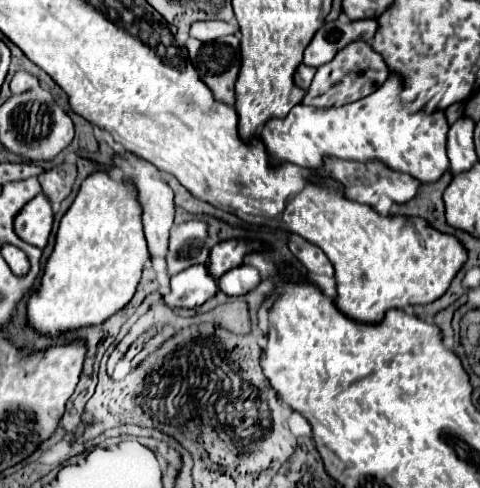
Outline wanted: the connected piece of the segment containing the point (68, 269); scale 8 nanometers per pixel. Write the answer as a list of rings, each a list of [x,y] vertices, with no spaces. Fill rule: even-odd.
[[[93,171],[81,183],[81,189],[73,205],[61,219],[55,251],[47,259],[41,287],[37,293],[29,297],[27,313],[29,313],[31,327],[47,335],[59,335],[73,327],[99,325],[133,299],[137,285],[141,281],[143,265],[149,257],[143,227],[141,227],[141,211],[143,207],[139,203],[137,189],[127,181],[111,179],[107,171]]]

